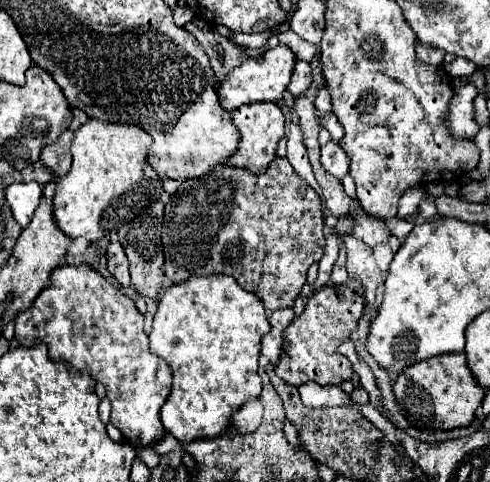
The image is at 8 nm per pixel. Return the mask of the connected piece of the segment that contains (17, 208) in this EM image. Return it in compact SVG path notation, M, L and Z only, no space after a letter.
M26 182L26 184L10 184L6 188L6 200L10 204L14 220L24 228L30 224L34 210L40 204L42 186L38 182Z

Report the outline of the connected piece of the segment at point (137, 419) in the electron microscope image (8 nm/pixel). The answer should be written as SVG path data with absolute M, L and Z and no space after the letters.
M58 266L52 284L38 294L28 310L18 314L16 338L22 346L32 346L34 340L46 342L52 360L64 360L104 384L112 402L110 422L136 450L154 446L166 436L160 410L172 390L172 368L148 350L144 316L136 310L134 300L90 266Z

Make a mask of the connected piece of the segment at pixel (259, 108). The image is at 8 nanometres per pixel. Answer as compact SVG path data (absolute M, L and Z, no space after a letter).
M258 102L254 106L236 108L232 114L232 120L242 134L242 142L240 142L236 154L226 160L226 164L238 166L238 168L248 168L248 170L254 170L254 174L256 172L260 174L262 170L266 170L268 162L274 158L276 144L284 136L284 114L282 114L282 110L274 102Z

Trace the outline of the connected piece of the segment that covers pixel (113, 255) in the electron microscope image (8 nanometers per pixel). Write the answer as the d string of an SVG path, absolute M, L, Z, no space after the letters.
M112 240L106 250L108 258L108 272L126 288L130 286L130 274L128 274L128 258L122 250L122 244L118 240Z

